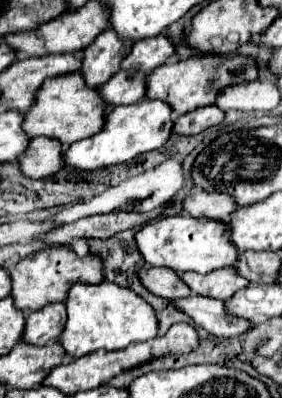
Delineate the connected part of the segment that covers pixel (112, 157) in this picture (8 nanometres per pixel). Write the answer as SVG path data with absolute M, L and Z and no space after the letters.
M143 98L141 102L135 102L131 106L115 106L107 114L105 128L99 134L69 146L69 150L63 154L65 166L79 170L95 170L127 162L139 154L161 148L169 140L173 124L175 124L175 112L171 110L171 106L167 106L167 102L161 100Z

